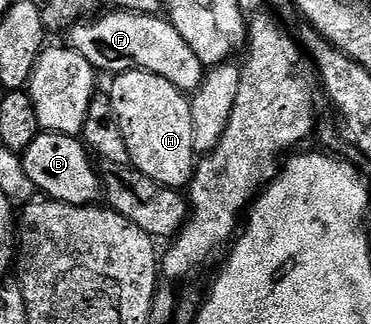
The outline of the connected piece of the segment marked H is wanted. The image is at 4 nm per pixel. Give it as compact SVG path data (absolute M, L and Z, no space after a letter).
M132 70L120 72L112 80L109 99L128 147L131 167L167 188L186 189L197 163L190 99L173 82L157 74Z

